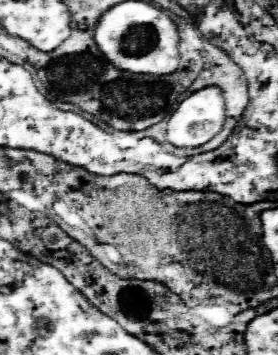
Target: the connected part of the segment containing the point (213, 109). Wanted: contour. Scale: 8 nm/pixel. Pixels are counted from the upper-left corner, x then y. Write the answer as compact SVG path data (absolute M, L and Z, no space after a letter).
M208 86L184 99L170 116L167 124L167 139L178 148L196 148L212 140L225 122L225 102L217 86Z

